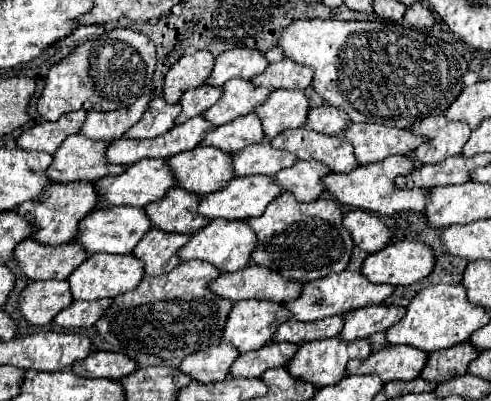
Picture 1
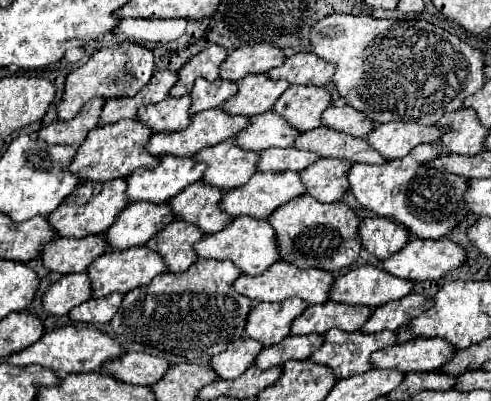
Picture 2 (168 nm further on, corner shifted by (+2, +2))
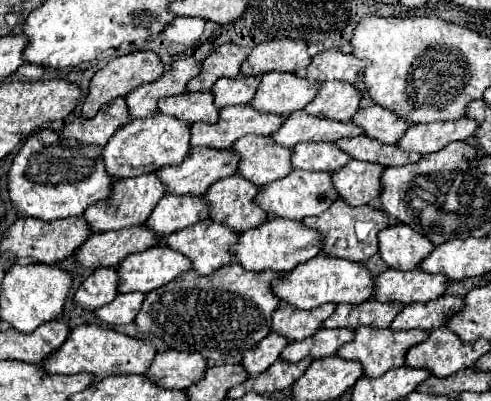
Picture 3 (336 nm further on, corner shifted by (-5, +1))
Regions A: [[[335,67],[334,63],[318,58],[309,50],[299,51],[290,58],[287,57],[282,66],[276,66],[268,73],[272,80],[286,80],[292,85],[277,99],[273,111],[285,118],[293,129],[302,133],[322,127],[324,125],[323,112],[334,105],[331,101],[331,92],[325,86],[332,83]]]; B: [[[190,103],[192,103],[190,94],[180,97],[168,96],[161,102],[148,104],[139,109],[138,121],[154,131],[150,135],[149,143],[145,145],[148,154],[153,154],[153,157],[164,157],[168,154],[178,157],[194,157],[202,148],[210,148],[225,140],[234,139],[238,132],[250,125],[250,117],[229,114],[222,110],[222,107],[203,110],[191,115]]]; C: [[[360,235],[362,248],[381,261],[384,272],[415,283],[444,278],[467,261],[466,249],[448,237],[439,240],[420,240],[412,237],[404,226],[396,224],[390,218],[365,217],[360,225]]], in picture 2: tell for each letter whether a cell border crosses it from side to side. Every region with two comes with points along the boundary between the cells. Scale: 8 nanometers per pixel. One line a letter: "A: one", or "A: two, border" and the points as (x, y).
A: two, border (292, 85), (303, 84), (324, 87)
B: two, border (192, 115), (189, 124), (182, 129), (154, 132)
C: two, border (411, 236), (401, 249), (381, 262)

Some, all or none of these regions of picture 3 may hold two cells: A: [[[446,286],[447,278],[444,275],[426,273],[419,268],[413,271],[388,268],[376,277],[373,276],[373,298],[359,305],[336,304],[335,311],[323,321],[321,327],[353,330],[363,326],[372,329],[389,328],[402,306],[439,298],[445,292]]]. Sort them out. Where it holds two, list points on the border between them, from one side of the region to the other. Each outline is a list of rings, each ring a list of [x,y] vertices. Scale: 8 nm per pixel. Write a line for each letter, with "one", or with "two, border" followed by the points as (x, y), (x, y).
A: two, border (373, 298), (382, 302), (399, 302), (402, 305)

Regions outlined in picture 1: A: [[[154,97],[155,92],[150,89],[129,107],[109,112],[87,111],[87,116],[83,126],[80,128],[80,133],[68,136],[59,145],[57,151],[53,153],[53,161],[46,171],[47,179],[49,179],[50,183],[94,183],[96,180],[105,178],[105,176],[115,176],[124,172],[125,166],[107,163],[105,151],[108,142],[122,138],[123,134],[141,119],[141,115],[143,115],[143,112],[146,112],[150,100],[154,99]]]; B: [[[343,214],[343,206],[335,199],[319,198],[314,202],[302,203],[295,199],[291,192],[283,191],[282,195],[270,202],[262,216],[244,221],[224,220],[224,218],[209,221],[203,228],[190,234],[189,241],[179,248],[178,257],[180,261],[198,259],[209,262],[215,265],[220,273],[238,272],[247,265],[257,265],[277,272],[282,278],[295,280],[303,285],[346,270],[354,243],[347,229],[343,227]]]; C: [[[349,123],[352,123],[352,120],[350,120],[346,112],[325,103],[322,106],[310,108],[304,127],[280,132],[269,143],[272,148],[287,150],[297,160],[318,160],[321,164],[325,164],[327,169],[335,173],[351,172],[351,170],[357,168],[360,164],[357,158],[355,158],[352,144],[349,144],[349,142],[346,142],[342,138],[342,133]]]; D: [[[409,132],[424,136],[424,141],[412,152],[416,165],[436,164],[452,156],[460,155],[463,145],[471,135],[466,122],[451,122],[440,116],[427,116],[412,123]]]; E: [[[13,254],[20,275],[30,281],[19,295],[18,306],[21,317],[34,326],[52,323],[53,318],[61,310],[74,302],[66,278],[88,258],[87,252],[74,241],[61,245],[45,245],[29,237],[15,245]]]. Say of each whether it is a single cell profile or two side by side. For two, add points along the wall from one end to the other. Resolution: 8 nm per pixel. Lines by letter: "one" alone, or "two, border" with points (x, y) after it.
A: two, border (80, 134), (94, 139), (107, 142)
B: two, border (244, 221), (256, 237), (256, 244), (249, 257), (250, 264)
C: two, border (304, 127), (328, 135), (341, 135)
D: one
E: two, border (65, 280), (51, 278), (30, 281)

